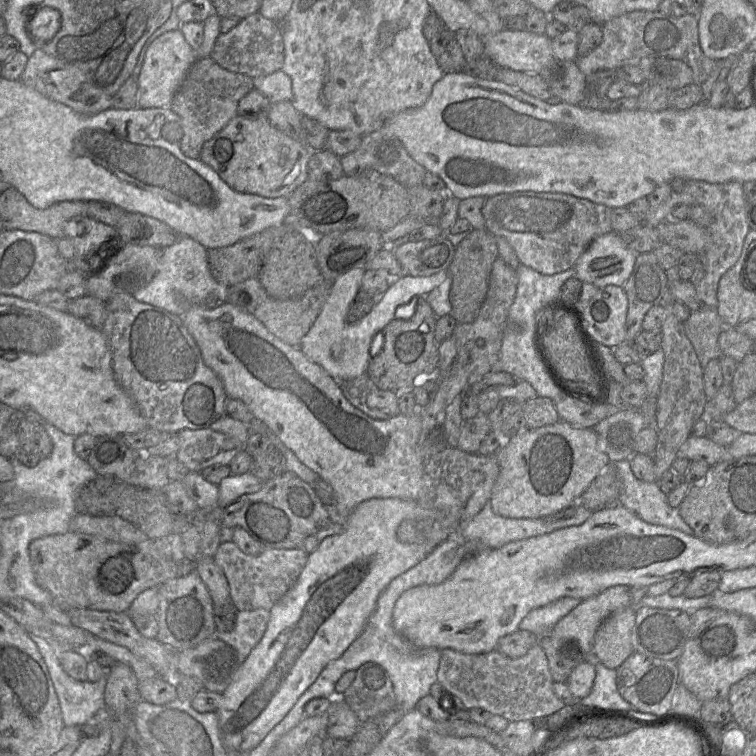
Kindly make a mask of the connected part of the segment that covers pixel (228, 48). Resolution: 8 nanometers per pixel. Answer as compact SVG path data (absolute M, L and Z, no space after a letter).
M259 12L251 14L241 19L239 24L227 33L221 33L219 35L210 54L210 58L222 68L230 72L246 75L250 78L270 75L281 70L284 64L284 42L281 33L281 26L276 22L265 18Z

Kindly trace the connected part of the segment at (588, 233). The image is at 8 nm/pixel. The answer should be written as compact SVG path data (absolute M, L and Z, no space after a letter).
M521 191L503 193L486 198L482 208L485 229L495 237L503 237L514 249L519 262L533 270L554 275L573 268L589 244L598 236L612 230L609 207L596 204L570 194L553 192Z

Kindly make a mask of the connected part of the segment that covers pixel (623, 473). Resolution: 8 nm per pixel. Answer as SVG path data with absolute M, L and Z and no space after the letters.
M629 459L614 466L620 481L619 504L645 522L679 530L693 535L692 528L683 520L677 507L671 507L658 482L644 482L635 477Z

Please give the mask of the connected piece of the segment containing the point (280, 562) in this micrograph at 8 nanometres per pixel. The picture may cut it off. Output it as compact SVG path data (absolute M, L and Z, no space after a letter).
M233 541L221 543L214 560L223 571L230 589L230 597L239 611L270 610L296 583L309 553L303 548L266 548L258 555L243 552Z

